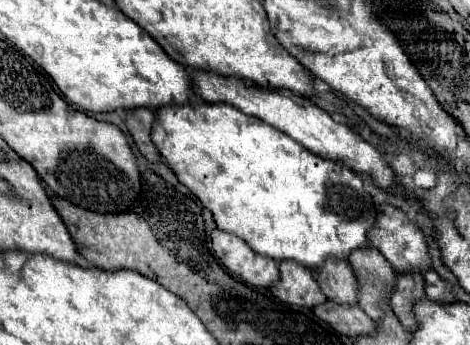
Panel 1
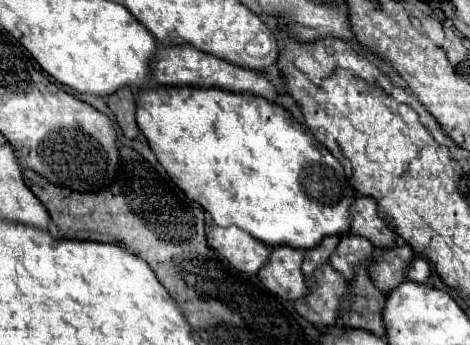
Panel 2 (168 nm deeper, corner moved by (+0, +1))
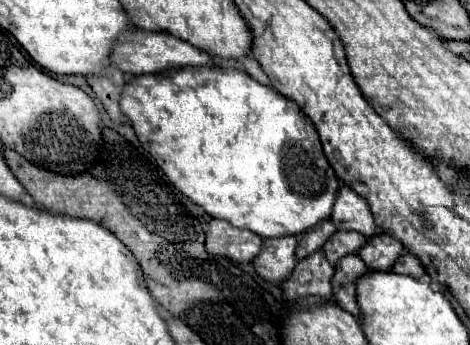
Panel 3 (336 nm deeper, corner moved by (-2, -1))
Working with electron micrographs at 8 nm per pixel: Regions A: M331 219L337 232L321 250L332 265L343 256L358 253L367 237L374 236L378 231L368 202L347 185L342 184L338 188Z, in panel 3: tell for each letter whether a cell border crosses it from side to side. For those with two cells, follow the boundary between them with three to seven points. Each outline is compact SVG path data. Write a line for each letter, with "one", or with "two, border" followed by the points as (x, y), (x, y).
A: two, border (337, 231), (339, 229), (351, 229), (359, 231), (366, 237)

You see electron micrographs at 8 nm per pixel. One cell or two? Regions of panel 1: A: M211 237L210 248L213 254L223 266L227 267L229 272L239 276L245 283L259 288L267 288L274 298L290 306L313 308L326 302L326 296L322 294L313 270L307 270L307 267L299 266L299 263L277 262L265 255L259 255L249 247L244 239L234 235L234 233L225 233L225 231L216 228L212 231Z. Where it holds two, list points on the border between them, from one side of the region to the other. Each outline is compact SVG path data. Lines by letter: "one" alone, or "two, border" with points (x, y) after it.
A: two, border (279, 262), (277, 265), (279, 276), (268, 288)

